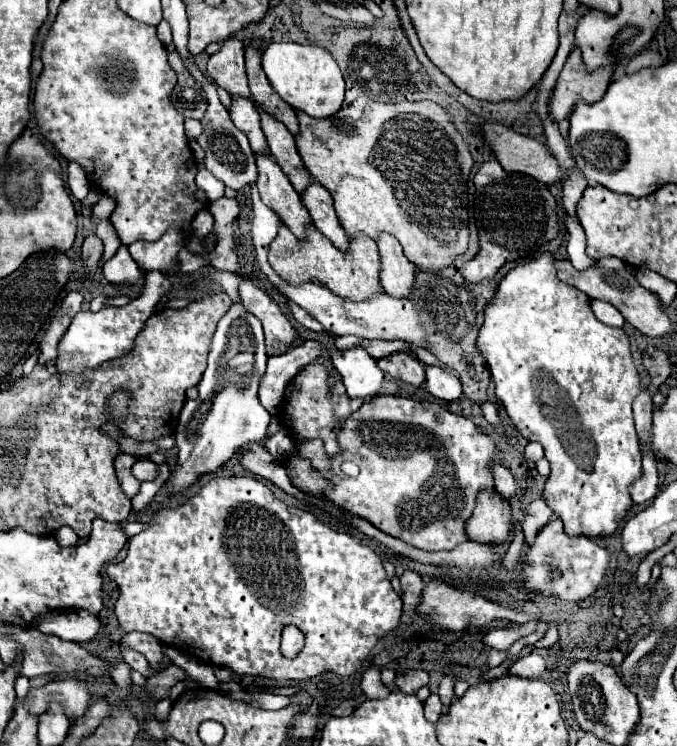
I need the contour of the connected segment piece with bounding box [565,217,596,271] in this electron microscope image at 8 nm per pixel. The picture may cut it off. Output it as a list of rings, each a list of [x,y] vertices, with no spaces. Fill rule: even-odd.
[[[565,217],[565,223],[567,223],[567,231],[569,231],[567,243],[569,261],[573,263],[573,267],[578,271],[593,266],[596,260],[586,254],[586,236],[583,233],[583,227],[579,223],[575,223],[571,217]]]

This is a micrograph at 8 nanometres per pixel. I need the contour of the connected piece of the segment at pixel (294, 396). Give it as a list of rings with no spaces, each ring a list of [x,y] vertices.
[[[319,361],[301,367],[299,373],[287,385],[285,399],[277,415],[283,417],[283,423],[287,423],[287,431],[291,433],[297,445],[303,445],[313,439],[321,439],[327,455],[335,457],[337,453],[341,453],[341,445],[337,441],[341,423],[345,421],[345,417],[355,413],[363,405],[363,401],[349,399],[341,381],[335,381],[333,387],[329,387],[329,377],[331,377],[329,369]]]

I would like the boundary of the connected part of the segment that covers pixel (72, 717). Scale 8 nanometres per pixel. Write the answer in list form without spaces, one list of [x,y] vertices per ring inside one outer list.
[[[81,679],[53,681],[39,689],[31,689],[29,693],[33,693],[33,713],[41,715],[49,709],[51,703],[59,703],[71,725],[75,725],[85,715],[91,703],[87,681]]]

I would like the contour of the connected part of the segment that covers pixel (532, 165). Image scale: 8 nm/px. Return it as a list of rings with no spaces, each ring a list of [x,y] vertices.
[[[487,123],[481,127],[487,143],[491,145],[491,151],[495,153],[497,161],[503,165],[505,171],[517,171],[517,173],[525,173],[525,175],[531,175],[535,177],[537,181],[545,183],[545,185],[553,185],[553,183],[563,183],[567,177],[569,177],[569,171],[563,169],[559,165],[559,161],[555,159],[555,155],[547,149],[547,145],[531,139],[531,137],[525,137],[525,135],[519,135],[515,133],[513,129],[507,129],[505,125],[499,125],[499,123]]]

